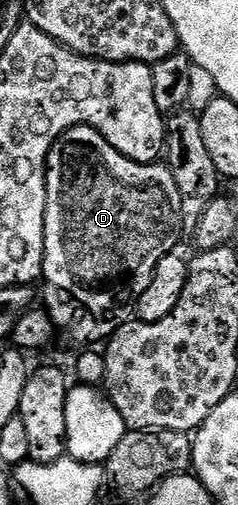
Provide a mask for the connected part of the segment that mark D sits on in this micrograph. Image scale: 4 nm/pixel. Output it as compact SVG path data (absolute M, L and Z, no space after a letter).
M88 125L66 129L51 144L46 178L42 304L62 335L80 341L83 347L90 346L90 341L106 342L132 320L141 295L153 283L157 263L176 252L175 244L179 236L184 236L183 204L177 183L166 164L142 165L129 159Z

